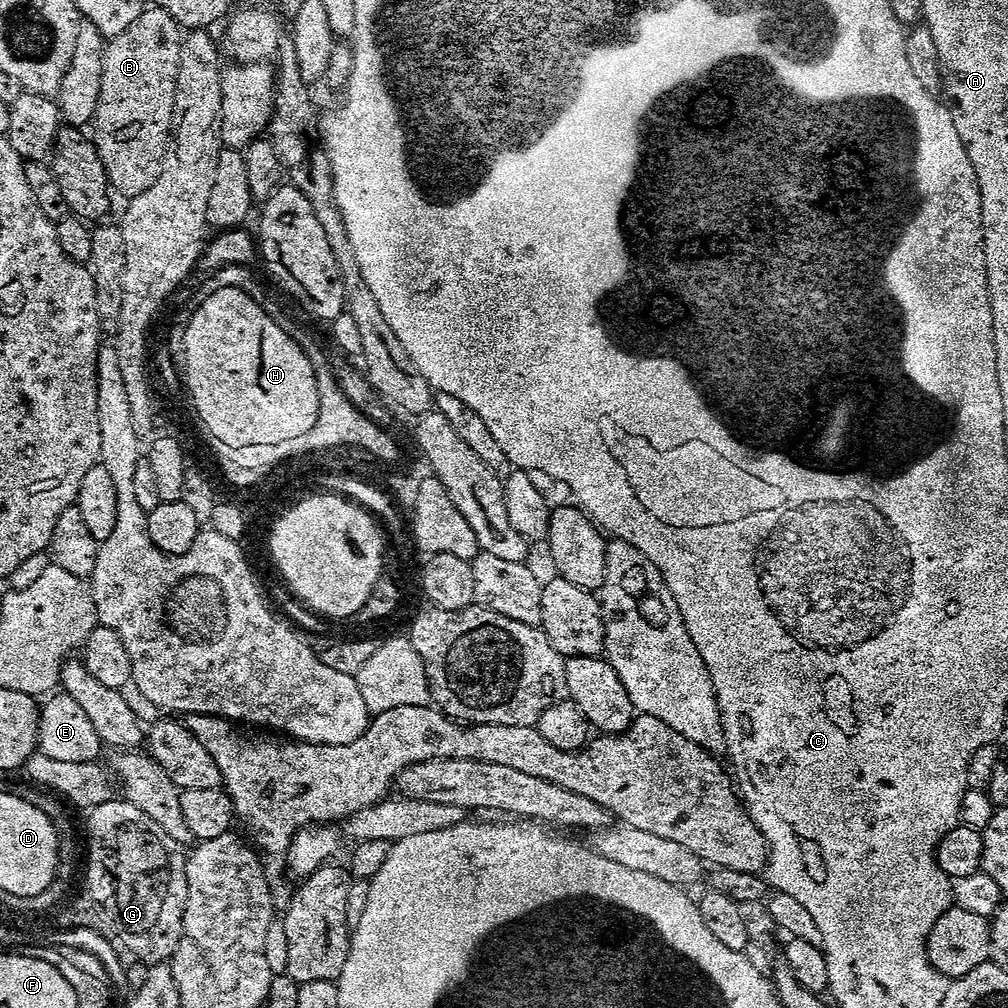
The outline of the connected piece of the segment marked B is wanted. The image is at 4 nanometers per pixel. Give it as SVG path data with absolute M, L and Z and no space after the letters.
M148 6L142 15L130 22L130 26L126 26L126 30L122 30L122 34L111 37L104 49L100 104L94 117L94 143L104 163L109 185L115 191L117 188L124 198L148 192L164 168L164 153L170 143L176 101L181 39L182 29L175 18L166 14L166 10Z

